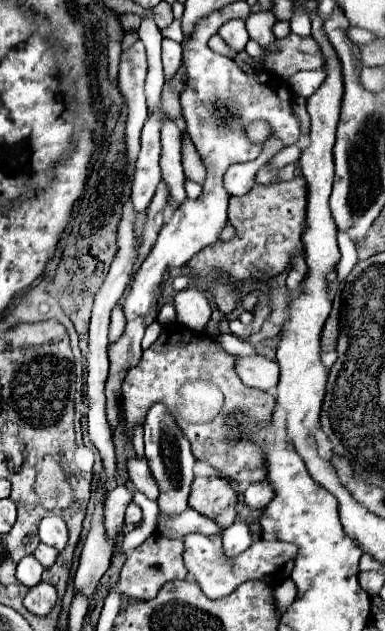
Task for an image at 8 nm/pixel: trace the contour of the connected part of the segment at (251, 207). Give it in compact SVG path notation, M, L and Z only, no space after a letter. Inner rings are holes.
M302 176L274 186L256 184L248 194L230 198L228 222L236 230L234 238L198 252L192 260L186 262L186 268L192 276L198 278L200 286L206 286L212 292L218 310L222 314L230 314L240 302L240 288L236 288L234 282L216 282L220 274L226 272L232 280L236 280L236 284L242 284L246 280L260 282L278 276L288 266L290 256L294 256L294 252L302 252L300 234L304 230L304 218L306 186L302 182Z

